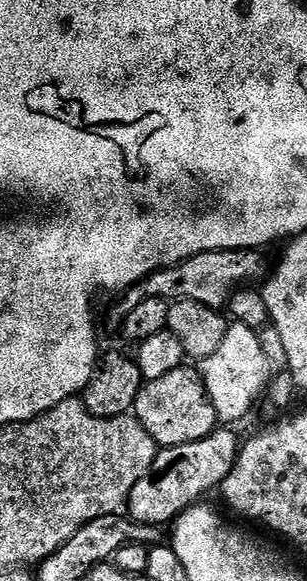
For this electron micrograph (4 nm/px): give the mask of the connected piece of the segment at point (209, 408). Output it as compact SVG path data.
M182 367L154 381L145 381L131 410L132 416L155 439L158 447L170 449L183 443L195 443L210 437L218 428L217 412L207 395L200 372L196 368Z

